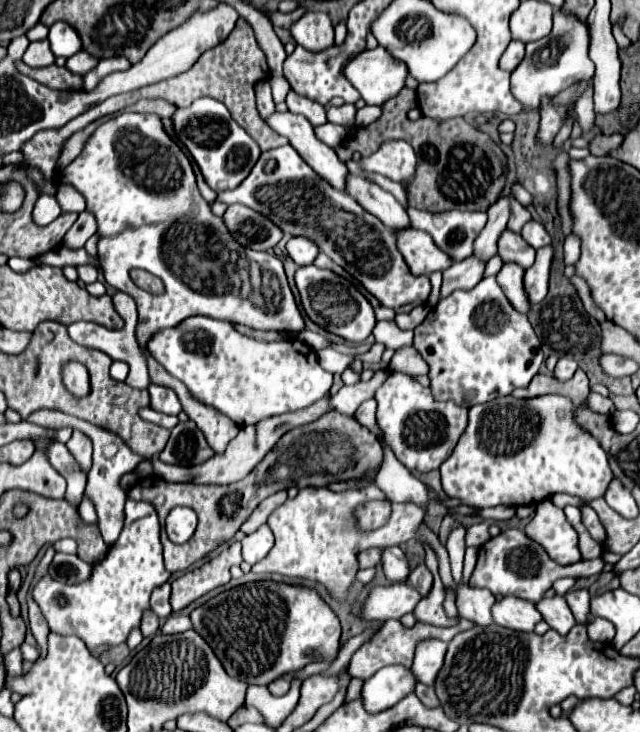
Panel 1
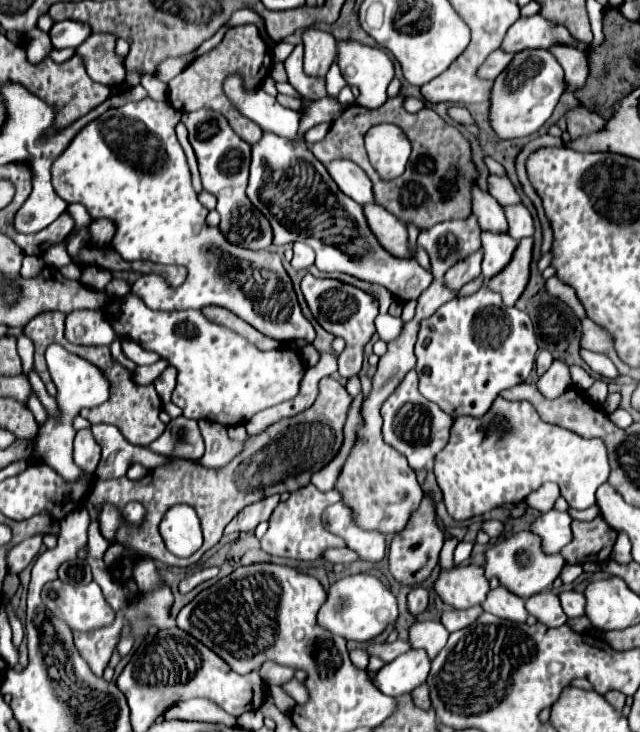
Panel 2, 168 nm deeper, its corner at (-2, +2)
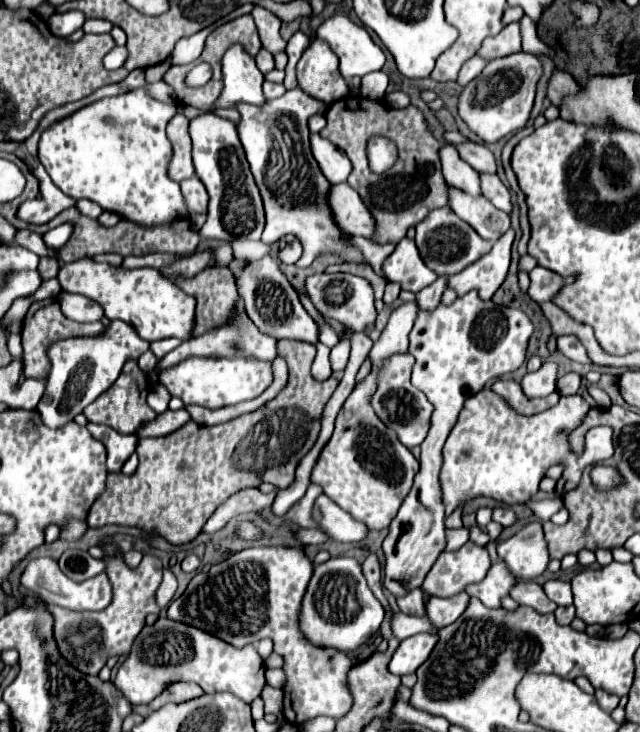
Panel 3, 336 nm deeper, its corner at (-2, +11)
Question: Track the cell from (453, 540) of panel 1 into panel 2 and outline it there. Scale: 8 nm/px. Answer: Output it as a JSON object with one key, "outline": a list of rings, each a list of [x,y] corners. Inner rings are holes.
{"outline":[[[460,541],[458,543],[458,547],[456,547],[456,551],[454,551],[454,563],[456,565],[460,565],[460,563],[464,563],[468,557],[470,557],[470,553],[472,553],[472,543],[466,543],[466,541]]]}

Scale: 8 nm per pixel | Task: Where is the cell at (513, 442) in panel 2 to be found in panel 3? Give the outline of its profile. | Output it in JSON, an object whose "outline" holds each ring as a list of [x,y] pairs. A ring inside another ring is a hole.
{"outline":[[[482,390],[476,396],[468,398],[464,404],[464,410],[460,412],[456,426],[452,428],[448,440],[442,448],[444,466],[440,472],[440,480],[442,480],[446,516],[450,516],[458,506],[464,506],[468,500],[474,500],[480,496],[494,498],[494,500],[510,504],[510,506],[522,504],[522,502],[530,500],[530,494],[536,494],[536,492],[530,492],[530,486],[538,486],[544,472],[554,464],[564,464],[564,474],[558,480],[558,492],[566,494],[570,490],[576,490],[586,466],[604,462],[614,454],[613,430],[607,426],[594,427],[586,432],[582,452],[576,452],[572,448],[570,436],[584,422],[588,410],[590,410],[590,404],[580,394],[578,396],[562,396],[554,408],[548,408],[546,412],[540,412],[534,416],[524,416],[524,414],[516,412],[502,396],[498,396],[492,390]]]}

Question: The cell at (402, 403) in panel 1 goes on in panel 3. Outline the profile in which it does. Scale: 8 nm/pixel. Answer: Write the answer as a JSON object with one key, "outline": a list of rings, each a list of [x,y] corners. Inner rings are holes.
{"outline":[[[410,354],[392,356],[388,360],[388,364],[384,364],[384,372],[380,374],[378,390],[372,398],[372,406],[378,414],[378,418],[398,434],[398,440],[406,448],[414,448],[414,446],[420,446],[424,442],[424,438],[428,436],[428,430],[430,430],[430,416],[434,412],[434,406],[424,396],[424,392],[420,392],[418,388],[414,388],[410,384],[412,366],[414,366],[414,360]]]}

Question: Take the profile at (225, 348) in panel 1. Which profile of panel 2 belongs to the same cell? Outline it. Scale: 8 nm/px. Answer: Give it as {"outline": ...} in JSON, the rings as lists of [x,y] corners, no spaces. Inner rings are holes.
{"outline":[[[126,293],[124,297],[110,297],[102,315],[120,337],[130,337],[140,347],[156,351],[178,369],[172,403],[190,419],[208,419],[226,427],[246,423],[258,411],[292,399],[306,371],[298,351],[286,347],[260,351],[238,333],[208,321],[196,309],[162,313],[148,309],[134,293]]]}

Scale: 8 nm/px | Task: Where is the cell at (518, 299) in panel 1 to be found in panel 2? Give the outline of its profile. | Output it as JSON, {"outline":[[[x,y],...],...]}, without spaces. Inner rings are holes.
{"outline":[[[482,231],[480,239],[484,249],[482,275],[490,279],[508,265],[518,241],[512,239],[508,233],[494,233],[494,231]]]}

